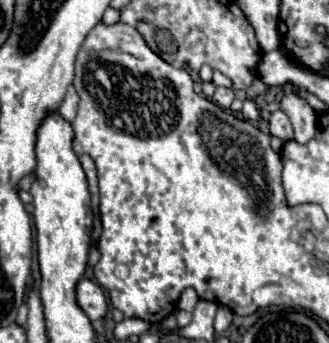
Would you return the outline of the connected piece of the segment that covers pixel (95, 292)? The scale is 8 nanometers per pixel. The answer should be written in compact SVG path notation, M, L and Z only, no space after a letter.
M83 278L77 286L77 302L93 322L101 320L109 310L103 288L87 278Z

